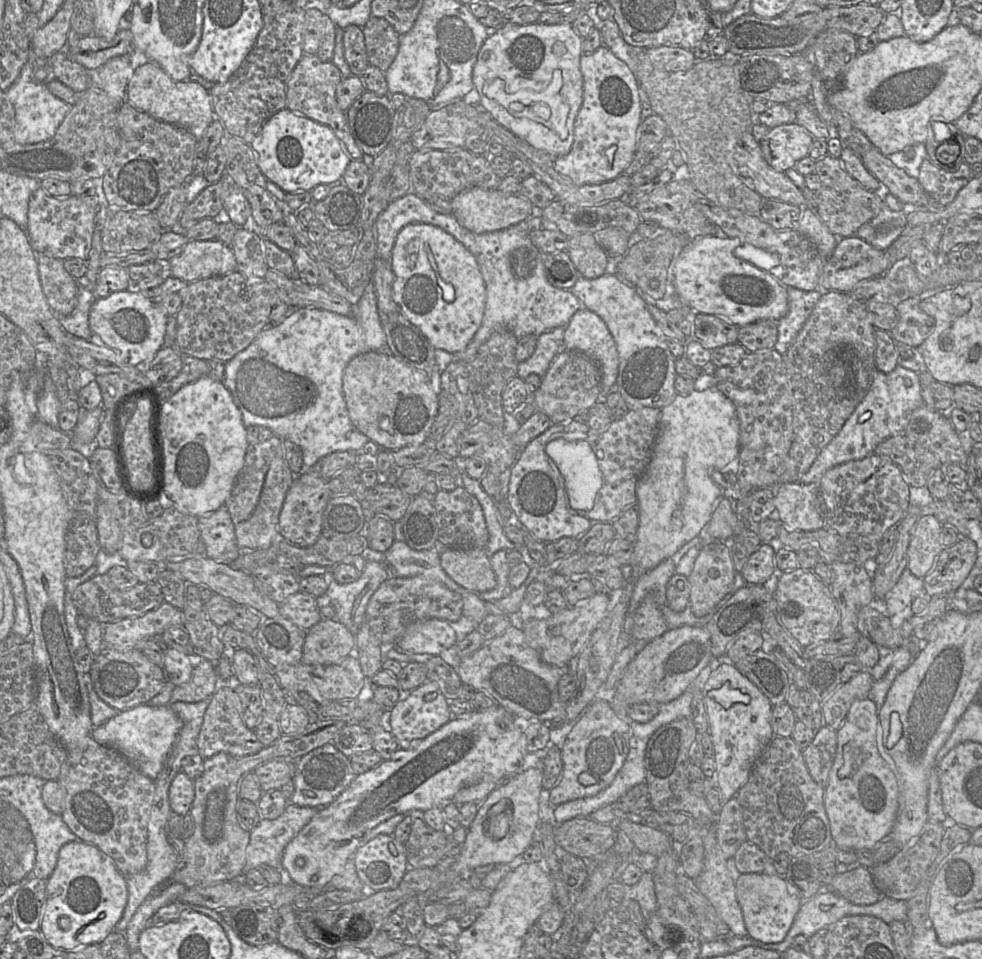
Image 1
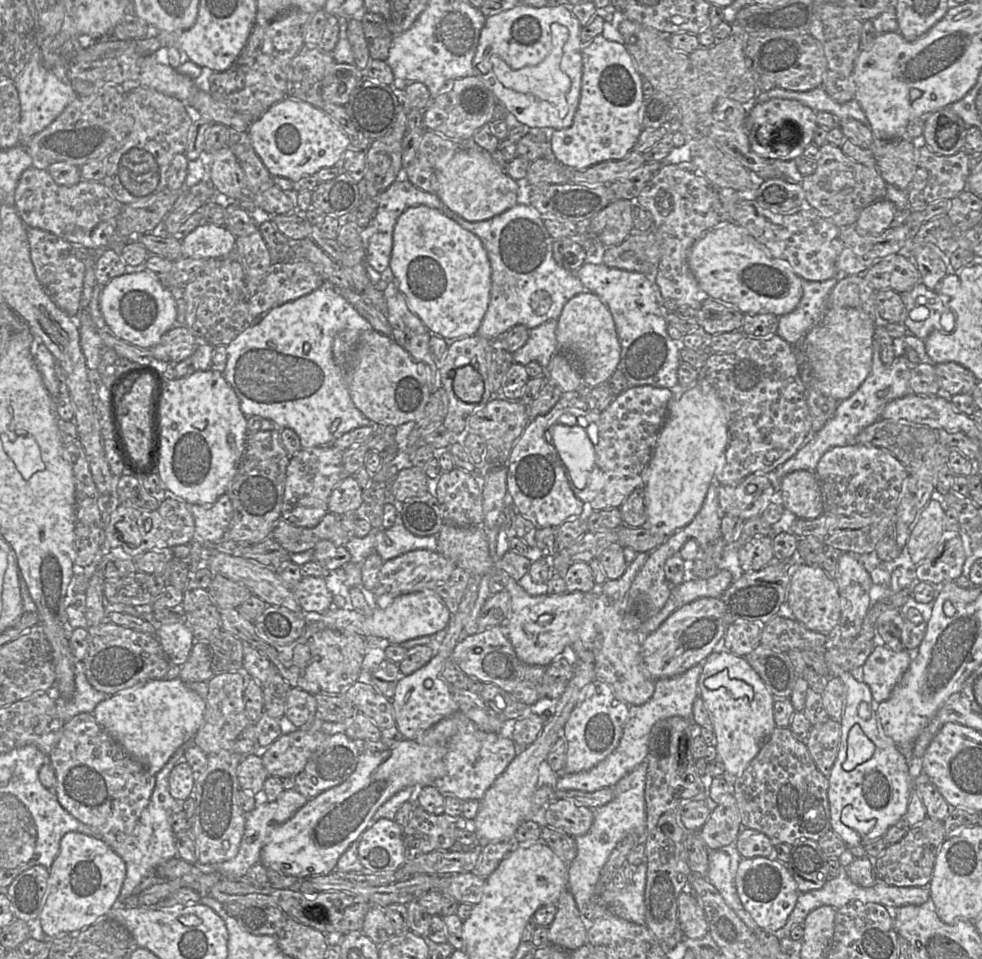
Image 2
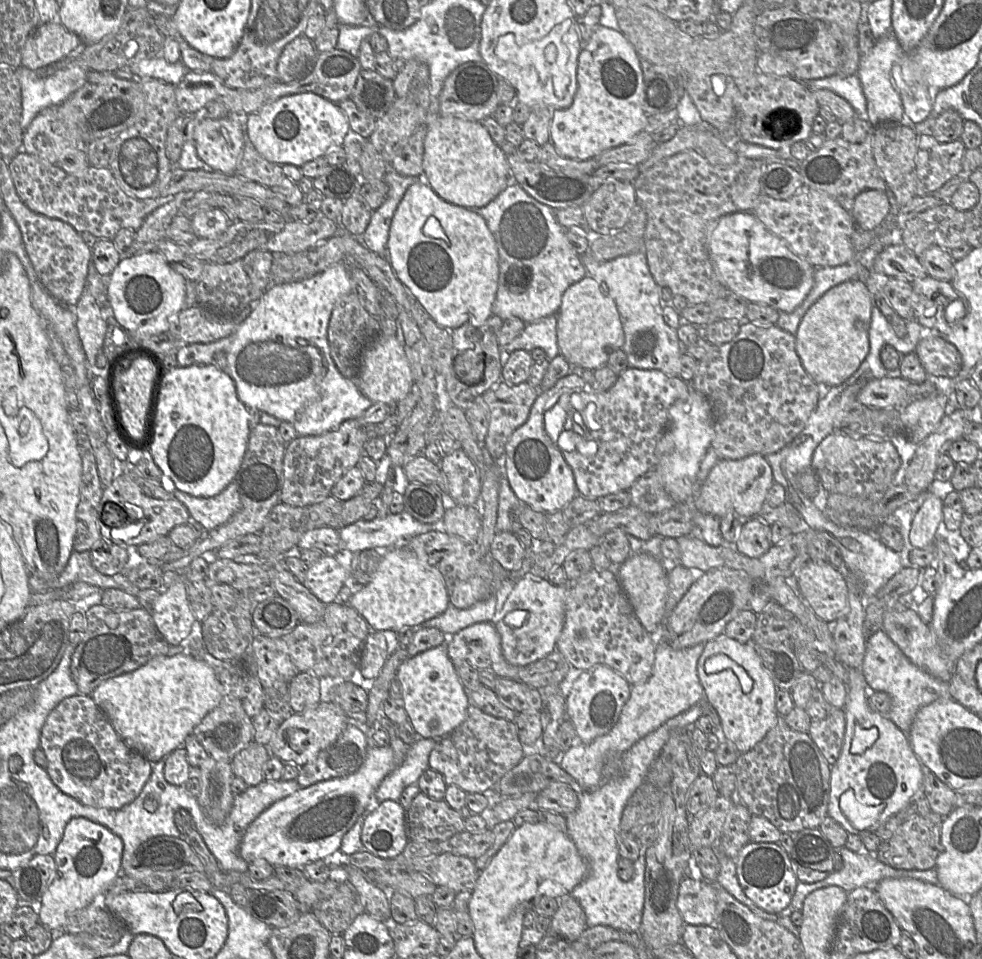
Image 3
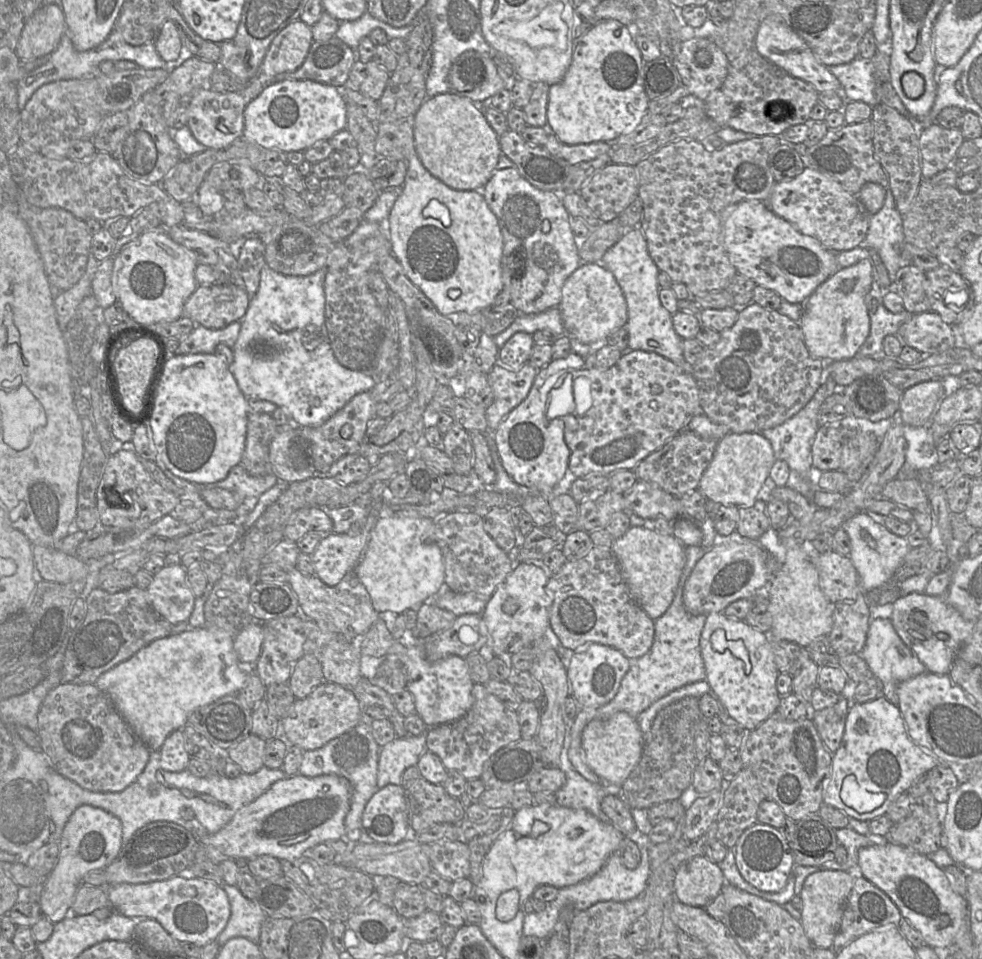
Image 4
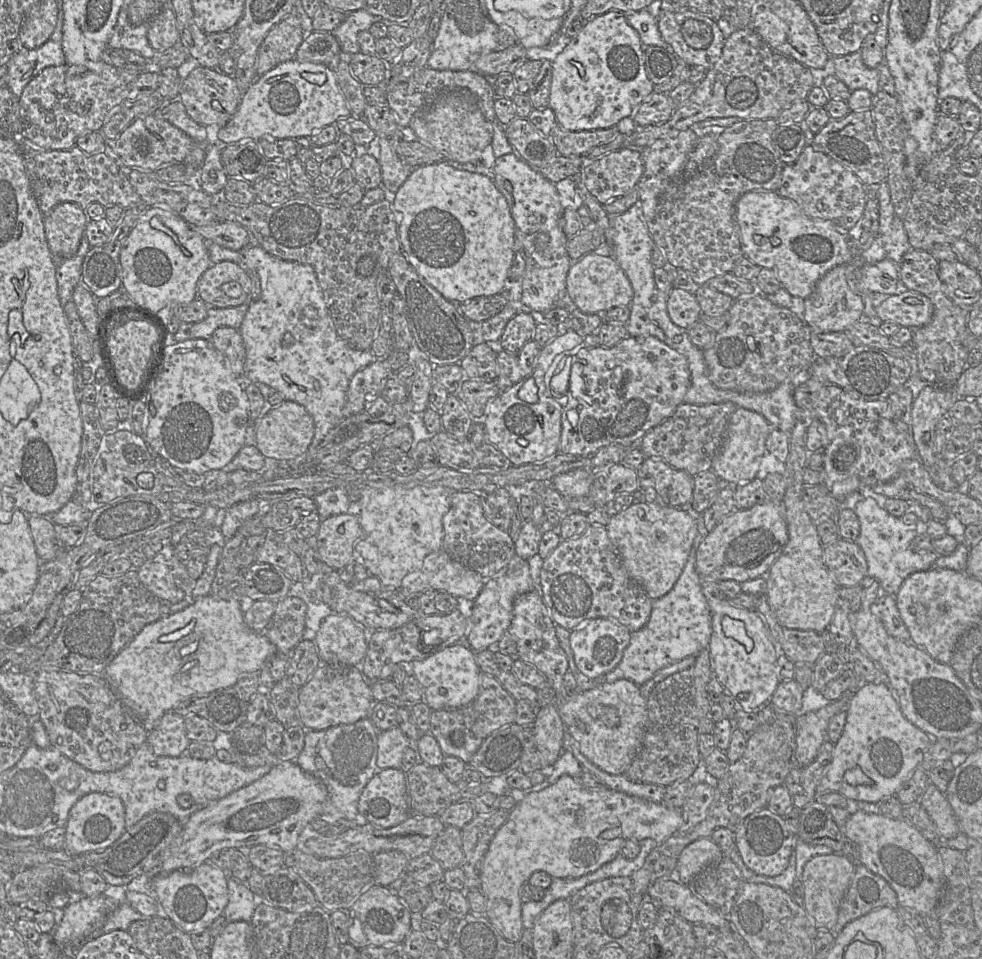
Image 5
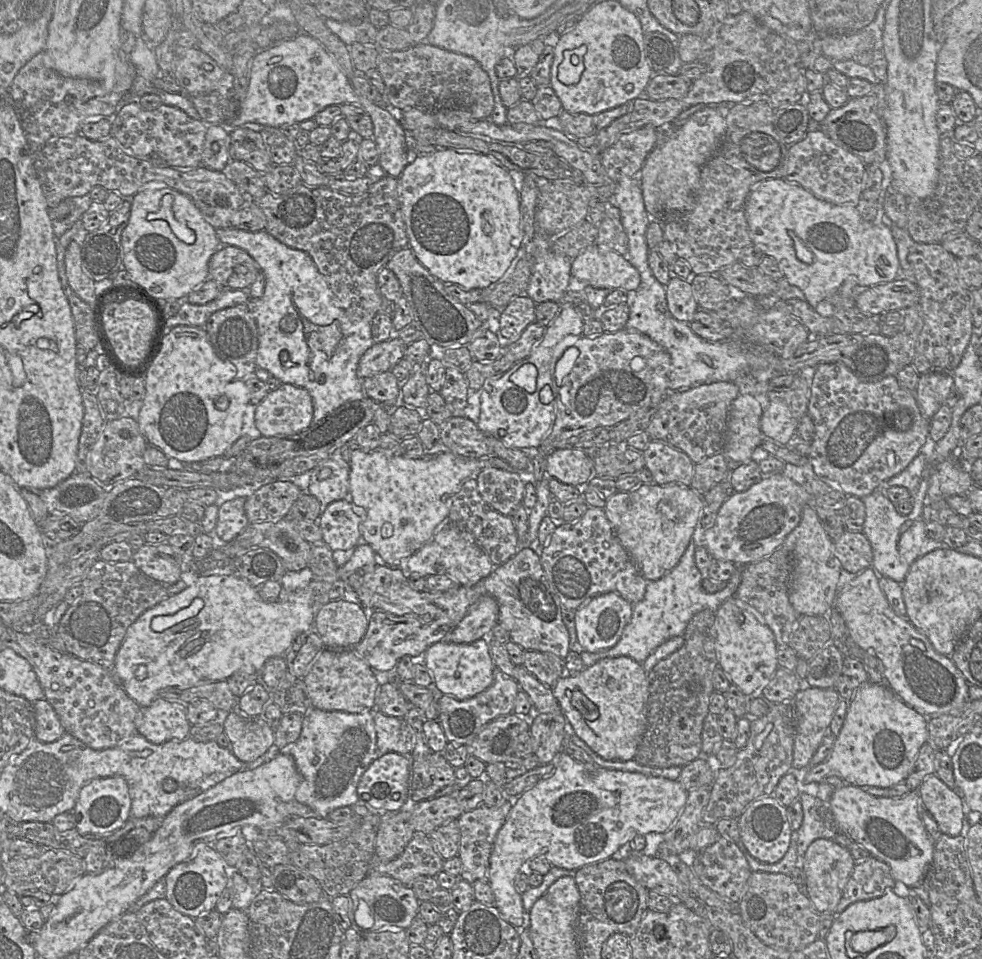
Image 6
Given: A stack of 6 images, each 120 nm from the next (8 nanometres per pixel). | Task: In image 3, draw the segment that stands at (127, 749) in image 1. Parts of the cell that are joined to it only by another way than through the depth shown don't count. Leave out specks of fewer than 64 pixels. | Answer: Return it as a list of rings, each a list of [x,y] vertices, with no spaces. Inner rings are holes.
[[[179,653],[156,656],[132,672],[103,681],[93,691],[92,698],[121,739],[154,763],[184,746],[185,738],[219,704],[223,689],[213,667]]]

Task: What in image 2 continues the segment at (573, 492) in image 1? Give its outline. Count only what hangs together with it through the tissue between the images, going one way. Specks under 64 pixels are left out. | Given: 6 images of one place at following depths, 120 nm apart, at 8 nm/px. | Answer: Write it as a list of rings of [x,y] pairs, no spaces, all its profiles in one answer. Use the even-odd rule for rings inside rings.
[[[556,424],[550,428],[551,443],[563,462],[569,484],[584,489],[595,465],[594,447],[580,425]]]

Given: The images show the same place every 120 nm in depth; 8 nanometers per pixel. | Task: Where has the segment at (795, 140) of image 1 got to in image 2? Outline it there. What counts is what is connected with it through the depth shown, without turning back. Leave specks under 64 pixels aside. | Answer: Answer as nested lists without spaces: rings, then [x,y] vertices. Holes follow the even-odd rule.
[[[771,98],[764,102],[755,101],[749,110],[749,115],[752,118],[752,127],[748,132],[751,148],[760,157],[767,160],[794,160],[794,158],[801,155],[806,147],[812,142],[813,133],[817,127],[816,112],[795,99]],[[788,120],[795,122],[795,133],[800,131],[800,142],[796,147],[786,152],[786,156],[780,156],[777,155],[776,149],[772,148],[776,147],[775,140],[773,139],[773,133],[775,131],[780,131],[781,129],[786,131],[789,130],[786,128],[789,122]]]

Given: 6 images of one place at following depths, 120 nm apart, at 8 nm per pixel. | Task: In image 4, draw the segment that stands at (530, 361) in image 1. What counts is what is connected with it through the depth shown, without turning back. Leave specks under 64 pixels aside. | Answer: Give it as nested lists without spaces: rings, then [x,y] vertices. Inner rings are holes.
[[[559,307],[550,308],[537,314],[520,315],[507,329],[496,335],[494,341],[500,349],[517,332],[533,335],[537,331],[548,331],[554,340],[567,334]]]

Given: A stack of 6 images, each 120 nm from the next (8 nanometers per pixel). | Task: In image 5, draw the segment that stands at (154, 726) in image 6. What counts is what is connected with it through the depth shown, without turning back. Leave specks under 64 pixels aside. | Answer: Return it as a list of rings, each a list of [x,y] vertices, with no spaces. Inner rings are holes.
[[[173,710],[166,712],[155,728],[148,731],[147,743],[156,756],[179,757],[185,754],[190,741],[183,716]]]

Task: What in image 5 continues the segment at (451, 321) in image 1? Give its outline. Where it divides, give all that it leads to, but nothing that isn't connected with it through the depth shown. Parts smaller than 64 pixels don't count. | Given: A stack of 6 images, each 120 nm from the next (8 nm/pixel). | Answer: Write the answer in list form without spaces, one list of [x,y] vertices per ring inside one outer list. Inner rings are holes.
[[[440,161],[414,168],[392,204],[401,252],[451,302],[501,293],[515,257],[515,223],[506,199],[489,177],[461,166]]]

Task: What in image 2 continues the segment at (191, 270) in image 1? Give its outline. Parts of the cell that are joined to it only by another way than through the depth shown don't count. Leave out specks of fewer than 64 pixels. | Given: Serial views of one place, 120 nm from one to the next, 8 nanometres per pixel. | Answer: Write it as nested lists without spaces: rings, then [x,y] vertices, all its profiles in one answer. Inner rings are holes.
[[[199,225],[181,241],[181,257],[224,259],[234,249],[236,239],[224,226]]]

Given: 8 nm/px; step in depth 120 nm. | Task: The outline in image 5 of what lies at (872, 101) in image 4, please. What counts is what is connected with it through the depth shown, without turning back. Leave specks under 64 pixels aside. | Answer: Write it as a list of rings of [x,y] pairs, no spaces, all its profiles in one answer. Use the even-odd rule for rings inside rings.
[[[860,52],[832,57],[835,76],[851,91],[866,89],[873,96],[880,90],[879,71],[867,67]]]

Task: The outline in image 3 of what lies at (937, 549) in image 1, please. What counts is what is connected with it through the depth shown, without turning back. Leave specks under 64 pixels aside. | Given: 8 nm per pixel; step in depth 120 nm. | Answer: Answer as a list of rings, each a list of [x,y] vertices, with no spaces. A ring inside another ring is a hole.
[[[927,491],[927,497],[916,511],[910,528],[909,541],[913,548],[924,548],[934,542],[943,520],[942,500]]]

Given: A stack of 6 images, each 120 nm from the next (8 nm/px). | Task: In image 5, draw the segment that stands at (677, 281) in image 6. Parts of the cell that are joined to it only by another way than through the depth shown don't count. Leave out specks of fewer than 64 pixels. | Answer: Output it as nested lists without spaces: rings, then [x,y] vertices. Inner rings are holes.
[[[673,287],[667,296],[667,309],[671,321],[685,330],[701,320],[697,299],[682,287]]]

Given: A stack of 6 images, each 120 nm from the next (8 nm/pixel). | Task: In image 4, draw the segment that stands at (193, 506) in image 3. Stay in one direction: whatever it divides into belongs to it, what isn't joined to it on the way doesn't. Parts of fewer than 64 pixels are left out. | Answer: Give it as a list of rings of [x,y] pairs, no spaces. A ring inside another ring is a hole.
[[[238,464],[230,470],[227,477],[222,481],[205,486],[232,491],[239,496],[240,505],[246,497],[259,497],[263,492],[274,486],[277,481],[278,478],[273,473],[265,476],[251,476],[241,464]]]

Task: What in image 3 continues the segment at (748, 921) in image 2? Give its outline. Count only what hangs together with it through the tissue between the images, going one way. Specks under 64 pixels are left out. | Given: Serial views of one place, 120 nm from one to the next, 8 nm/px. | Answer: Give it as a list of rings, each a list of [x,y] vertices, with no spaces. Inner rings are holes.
[[[717,853],[719,862],[720,862],[720,870],[716,878],[716,882],[721,887],[723,887],[728,893],[730,893],[735,899],[739,902],[747,906],[752,913],[755,915],[772,921],[777,921],[777,914],[770,914],[766,911],[759,908],[753,901],[751,901],[743,892],[741,888],[737,875],[736,875],[736,865],[735,860],[727,857],[722,853]]]

